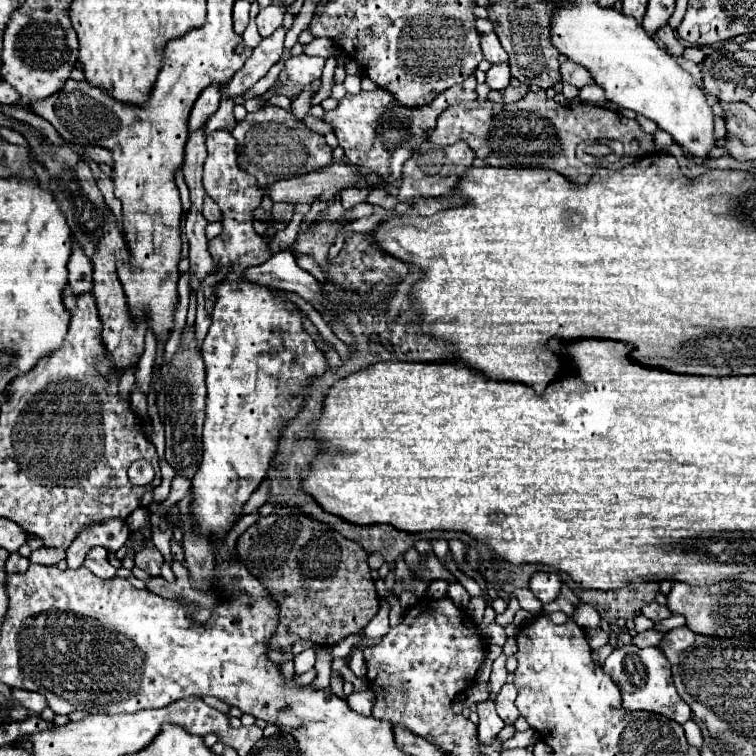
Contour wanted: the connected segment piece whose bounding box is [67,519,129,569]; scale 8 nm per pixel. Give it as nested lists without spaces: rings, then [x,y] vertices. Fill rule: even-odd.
[[[107,519],[105,523],[91,523],[85,531],[79,531],[77,539],[67,549],[69,569],[79,569],[91,547],[101,545],[109,551],[117,551],[129,539],[129,527],[121,519]]]

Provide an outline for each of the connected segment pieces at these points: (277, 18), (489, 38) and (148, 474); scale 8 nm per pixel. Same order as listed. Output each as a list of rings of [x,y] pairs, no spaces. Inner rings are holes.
[[[269,5],[263,11],[259,11],[255,23],[259,29],[259,35],[265,39],[269,35],[273,35],[273,31],[277,27],[281,27],[283,23],[283,15],[285,15],[285,7],[283,5]]]
[[[491,31],[491,33],[481,33],[481,49],[483,55],[489,63],[503,63],[507,61],[507,53],[499,43],[499,37]]]
[[[141,459],[141,461],[135,461],[135,463],[129,467],[128,477],[133,485],[146,486],[153,481],[155,471],[153,471],[153,467],[151,467],[145,459]]]

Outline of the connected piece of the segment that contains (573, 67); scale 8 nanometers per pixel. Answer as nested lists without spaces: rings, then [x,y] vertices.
[[[573,61],[561,63],[559,73],[561,73],[561,83],[575,85],[577,89],[581,89],[581,87],[593,83],[593,79],[591,79],[591,75],[587,73],[587,69],[583,69],[581,65],[577,65],[577,63],[573,63]]]

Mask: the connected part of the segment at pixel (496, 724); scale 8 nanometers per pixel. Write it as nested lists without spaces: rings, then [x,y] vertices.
[[[483,701],[476,706],[479,717],[477,736],[483,745],[489,745],[489,743],[493,743],[493,739],[497,739],[497,735],[505,726],[505,723],[501,721],[497,711],[495,711],[494,701]]]

